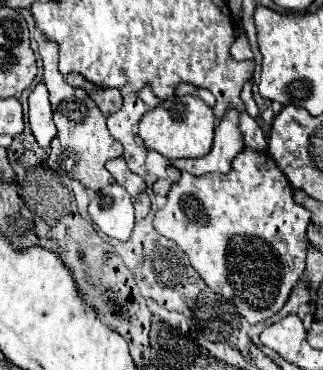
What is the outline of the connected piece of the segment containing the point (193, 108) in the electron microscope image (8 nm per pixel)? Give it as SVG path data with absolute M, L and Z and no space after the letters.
M186 95L182 99L168 103L168 107L158 105L152 113L144 113L144 117L140 119L138 135L148 149L154 149L166 159L174 161L180 157L204 157L212 147L214 127L216 119L212 109L200 97Z

